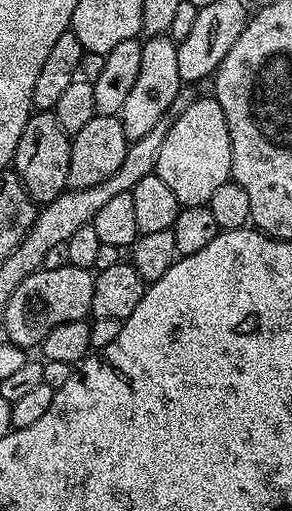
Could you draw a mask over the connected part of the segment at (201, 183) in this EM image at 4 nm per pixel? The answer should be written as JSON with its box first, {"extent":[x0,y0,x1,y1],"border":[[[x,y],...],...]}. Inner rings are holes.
{"extent":[156,97,232,207],"border":[[[213,97],[195,98],[184,113],[173,116],[160,157],[156,157],[156,173],[172,193],[176,193],[182,207],[201,207],[209,204],[212,193],[220,185],[231,182],[232,145],[224,109]]]}

